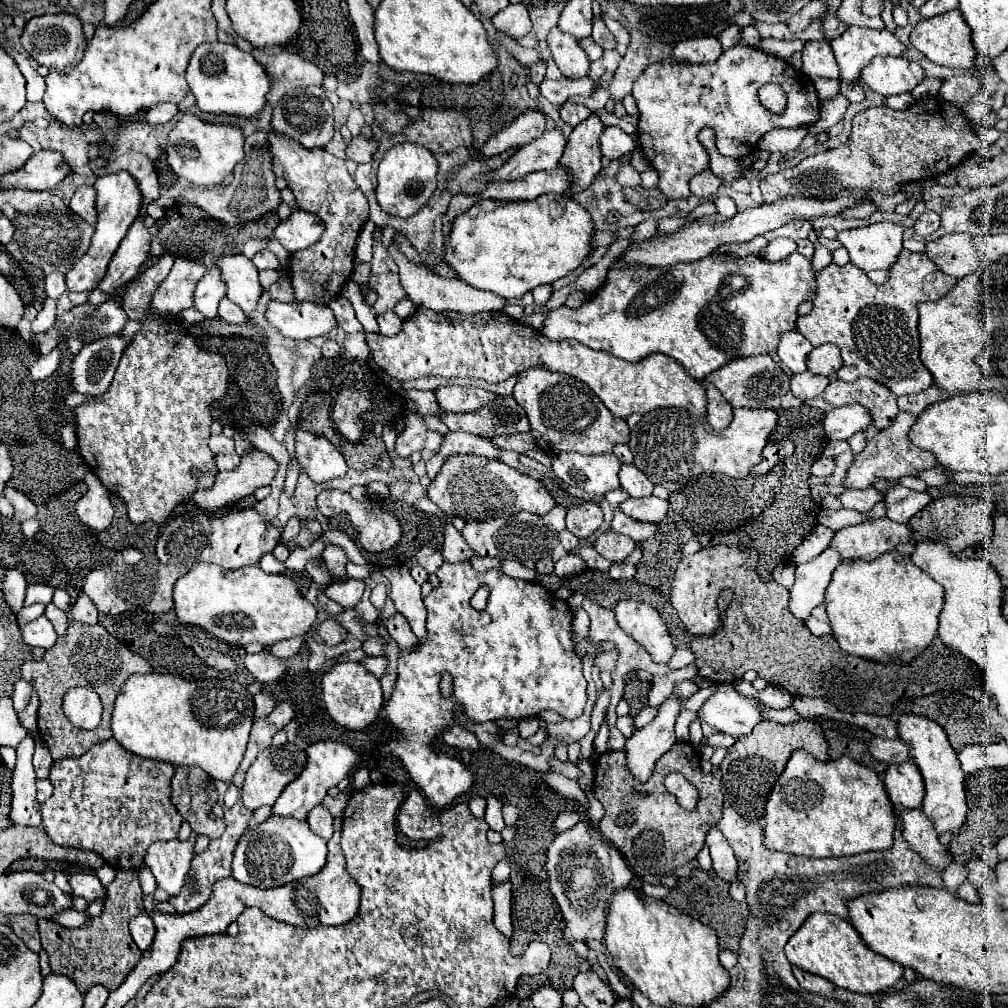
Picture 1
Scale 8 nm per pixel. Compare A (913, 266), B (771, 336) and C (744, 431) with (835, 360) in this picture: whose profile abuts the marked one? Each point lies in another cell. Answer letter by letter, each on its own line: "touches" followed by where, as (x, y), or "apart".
A: touches (838, 349)
B: apart
C: apart

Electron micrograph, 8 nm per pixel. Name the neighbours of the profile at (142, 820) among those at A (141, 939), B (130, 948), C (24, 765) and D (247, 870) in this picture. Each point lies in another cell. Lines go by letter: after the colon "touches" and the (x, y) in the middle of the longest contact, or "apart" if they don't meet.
A: apart
B: touches (126, 869)
C: touches (40, 814)
D: apart

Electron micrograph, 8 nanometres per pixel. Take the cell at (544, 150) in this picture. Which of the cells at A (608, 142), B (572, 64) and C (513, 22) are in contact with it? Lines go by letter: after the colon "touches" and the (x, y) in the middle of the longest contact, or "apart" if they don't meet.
A: apart
B: apart
C: apart

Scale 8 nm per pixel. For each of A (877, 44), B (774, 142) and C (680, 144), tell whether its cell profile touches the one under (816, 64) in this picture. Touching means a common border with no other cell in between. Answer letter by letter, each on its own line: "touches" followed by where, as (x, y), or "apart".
A: touches (836, 61)
B: apart
C: touches (806, 75)

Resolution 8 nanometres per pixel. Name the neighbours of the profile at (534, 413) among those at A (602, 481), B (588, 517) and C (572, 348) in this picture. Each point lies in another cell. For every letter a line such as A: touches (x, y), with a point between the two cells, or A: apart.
A: touches (582, 452)
B: apart
C: touches (579, 380)

